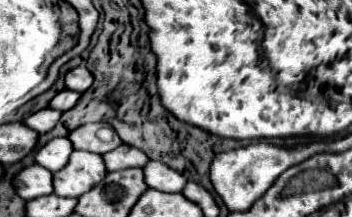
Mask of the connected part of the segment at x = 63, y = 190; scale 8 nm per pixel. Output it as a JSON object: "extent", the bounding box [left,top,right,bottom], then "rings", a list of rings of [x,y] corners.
{"extent":[53,152,107,198],"rings":[[[73,152],[67,166],[53,174],[53,188],[57,196],[79,198],[107,176],[103,156],[91,152]]]}

